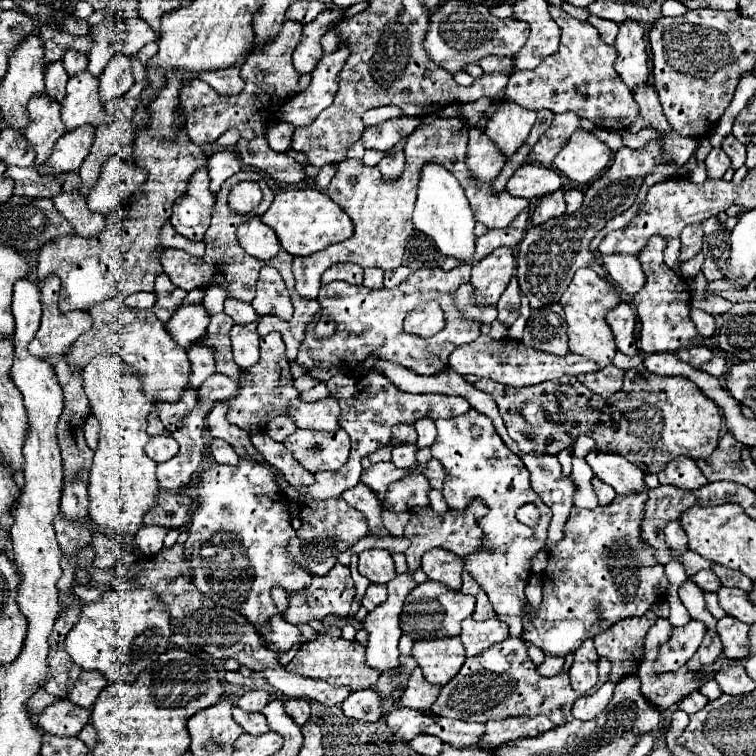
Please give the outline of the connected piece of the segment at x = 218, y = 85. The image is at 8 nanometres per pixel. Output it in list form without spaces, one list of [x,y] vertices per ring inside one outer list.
[[[231,66],[227,70],[207,71],[197,75],[197,78],[213,86],[219,94],[239,94],[243,90],[243,80],[239,76],[239,68]]]

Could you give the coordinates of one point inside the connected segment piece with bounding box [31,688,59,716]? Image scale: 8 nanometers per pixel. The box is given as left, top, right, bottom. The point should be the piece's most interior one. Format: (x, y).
(42, 699)

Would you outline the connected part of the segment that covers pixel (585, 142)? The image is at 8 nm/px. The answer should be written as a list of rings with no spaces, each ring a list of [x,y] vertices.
[[[577,130],[557,154],[555,168],[577,184],[597,178],[611,160],[611,150],[593,132]]]

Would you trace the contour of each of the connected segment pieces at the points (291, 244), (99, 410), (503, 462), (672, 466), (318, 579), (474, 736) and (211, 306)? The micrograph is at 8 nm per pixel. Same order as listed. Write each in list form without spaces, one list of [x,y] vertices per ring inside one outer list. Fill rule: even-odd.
[[[283,190],[275,196],[271,208],[261,220],[275,230],[279,244],[291,256],[309,256],[331,244],[343,242],[353,234],[351,218],[321,190]]]
[[[99,354],[83,368],[83,388],[91,402],[91,414],[101,426],[99,448],[89,472],[89,514],[99,526],[121,530],[127,534],[123,540],[133,542],[145,512],[151,510],[159,492],[159,482],[155,482],[157,464],[143,450],[149,440],[145,432],[147,418],[155,410],[155,402],[143,394],[135,370],[115,354]]]
[[[469,410],[459,418],[437,418],[435,426],[437,438],[431,446],[431,454],[445,468],[441,492],[449,508],[463,512],[471,498],[481,498],[489,508],[489,514],[479,522],[485,532],[485,546],[465,560],[465,570],[483,586],[497,614],[521,616],[527,600],[523,590],[531,578],[531,558],[545,546],[551,510],[543,506],[541,498],[533,492],[525,464],[503,444],[487,416]],[[523,504],[535,504],[539,508],[539,522],[535,528],[515,518],[515,510]]]
[[[683,456],[669,462],[669,466],[663,472],[659,472],[657,478],[659,478],[659,484],[679,486],[683,490],[697,490],[699,486],[707,484],[707,478],[703,476],[695,460],[683,458]]]
[[[337,564],[329,574],[313,576],[313,582],[309,588],[295,592],[289,598],[289,610],[283,614],[283,618],[287,618],[287,622],[299,626],[299,624],[309,624],[311,620],[323,620],[331,612],[335,612],[339,616],[349,616],[353,598],[355,598],[355,584],[353,584],[351,572],[347,566]]]
[[[437,718],[431,726],[425,728],[425,734],[433,734],[441,738],[445,744],[451,746],[473,746],[485,734],[485,724],[451,720],[451,718]]]
[[[211,286],[205,290],[205,298],[203,298],[203,306],[209,310],[209,314],[217,314],[223,310],[223,300],[225,300],[227,292],[221,292],[219,286]]]

